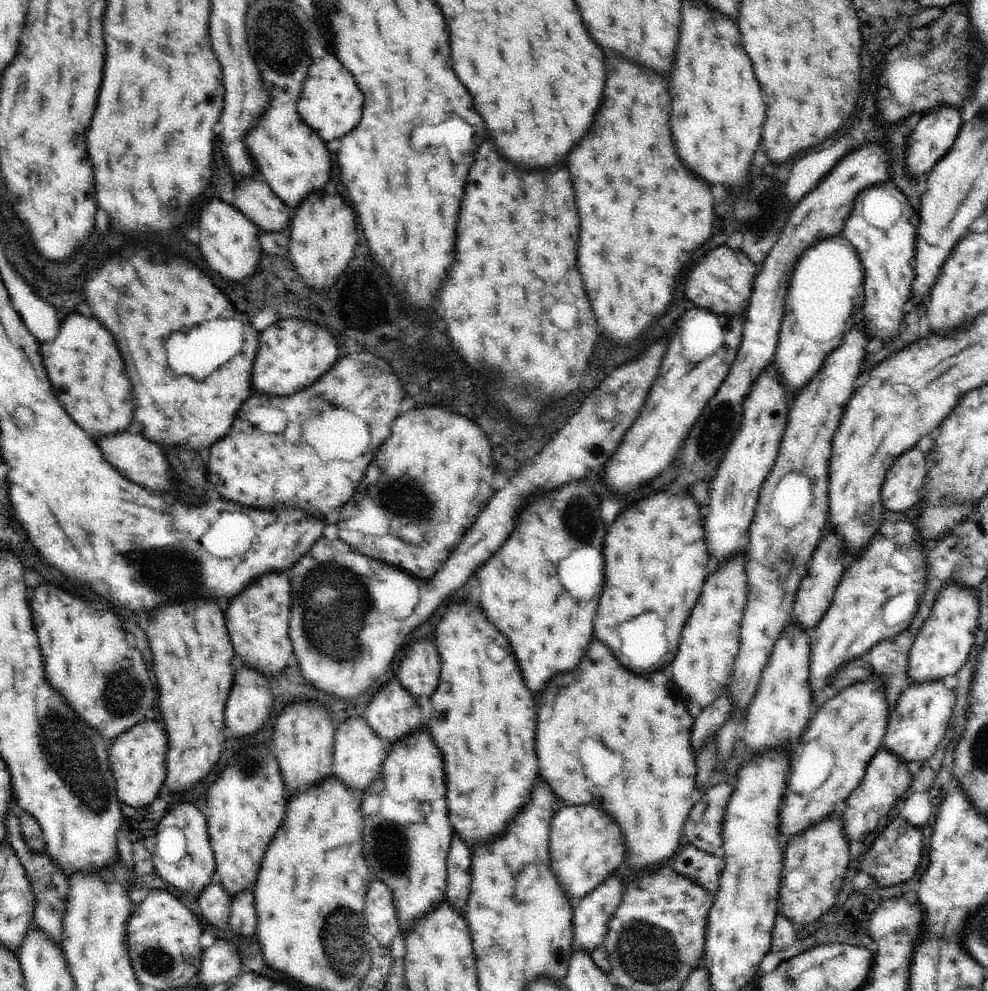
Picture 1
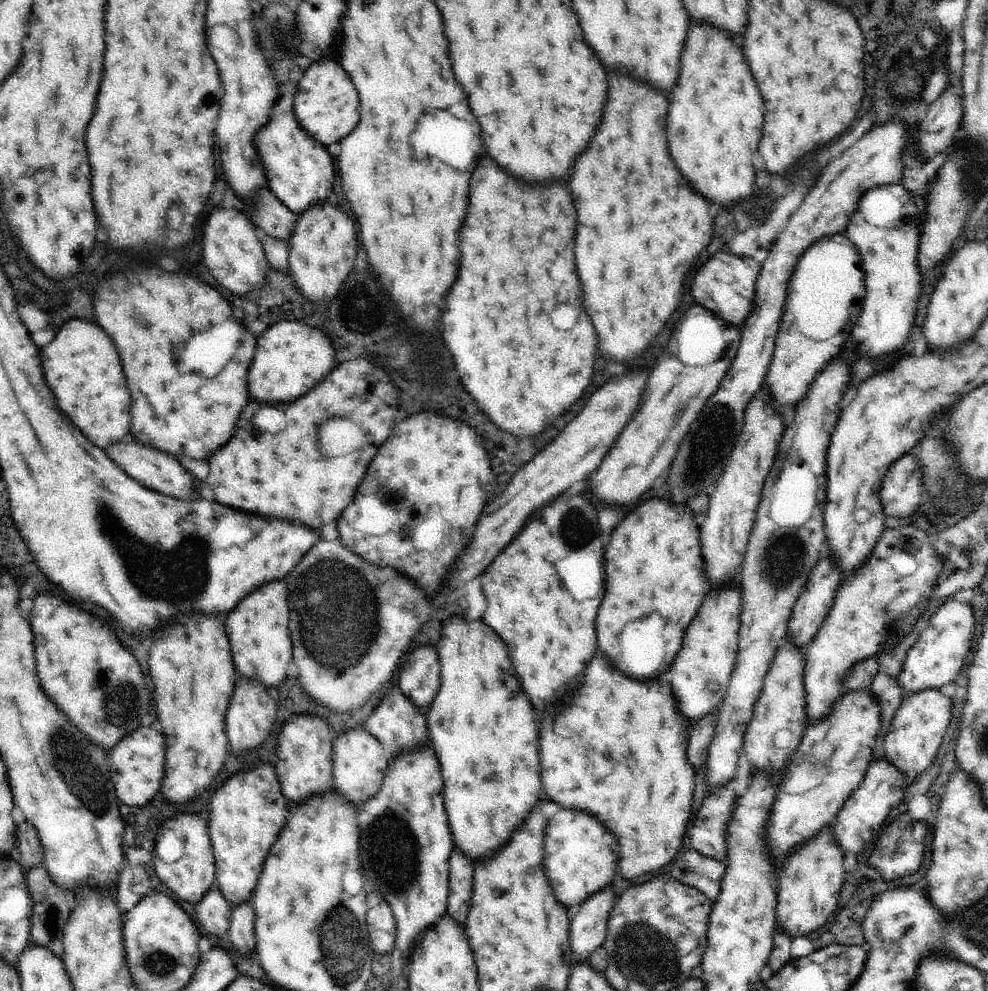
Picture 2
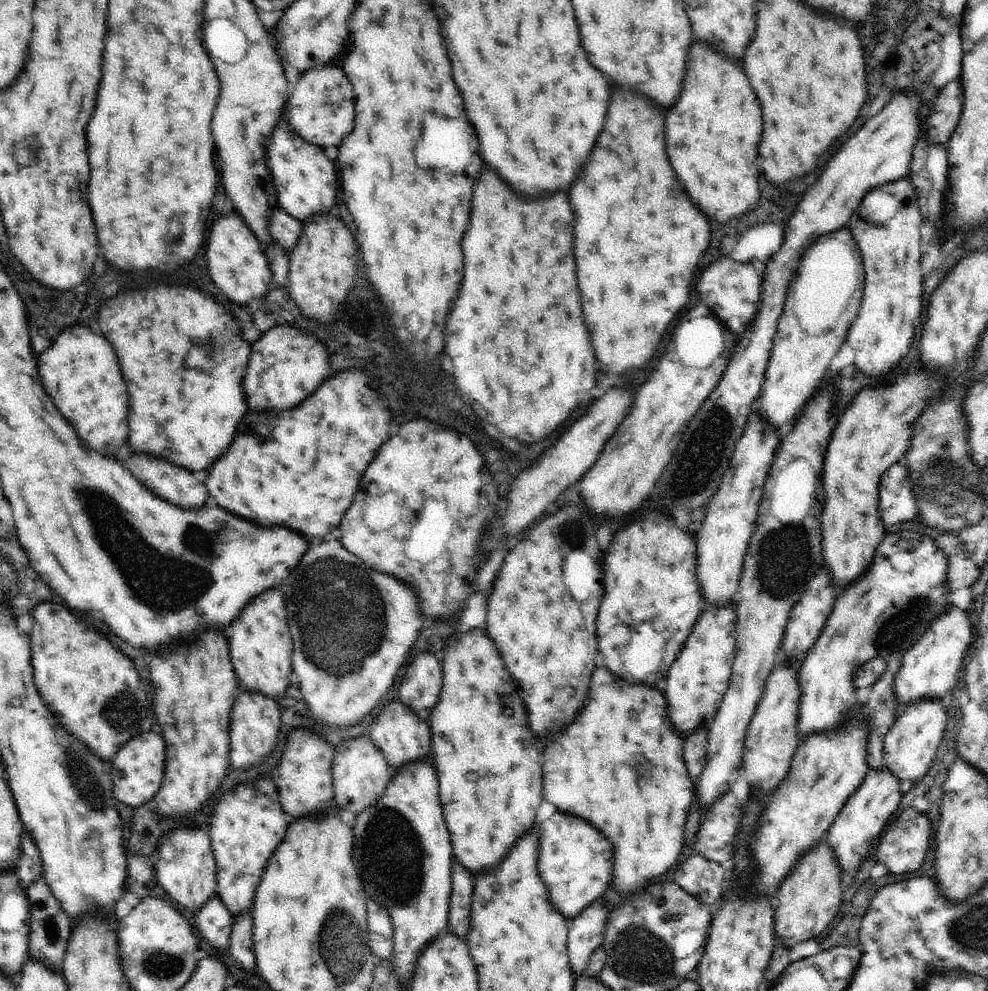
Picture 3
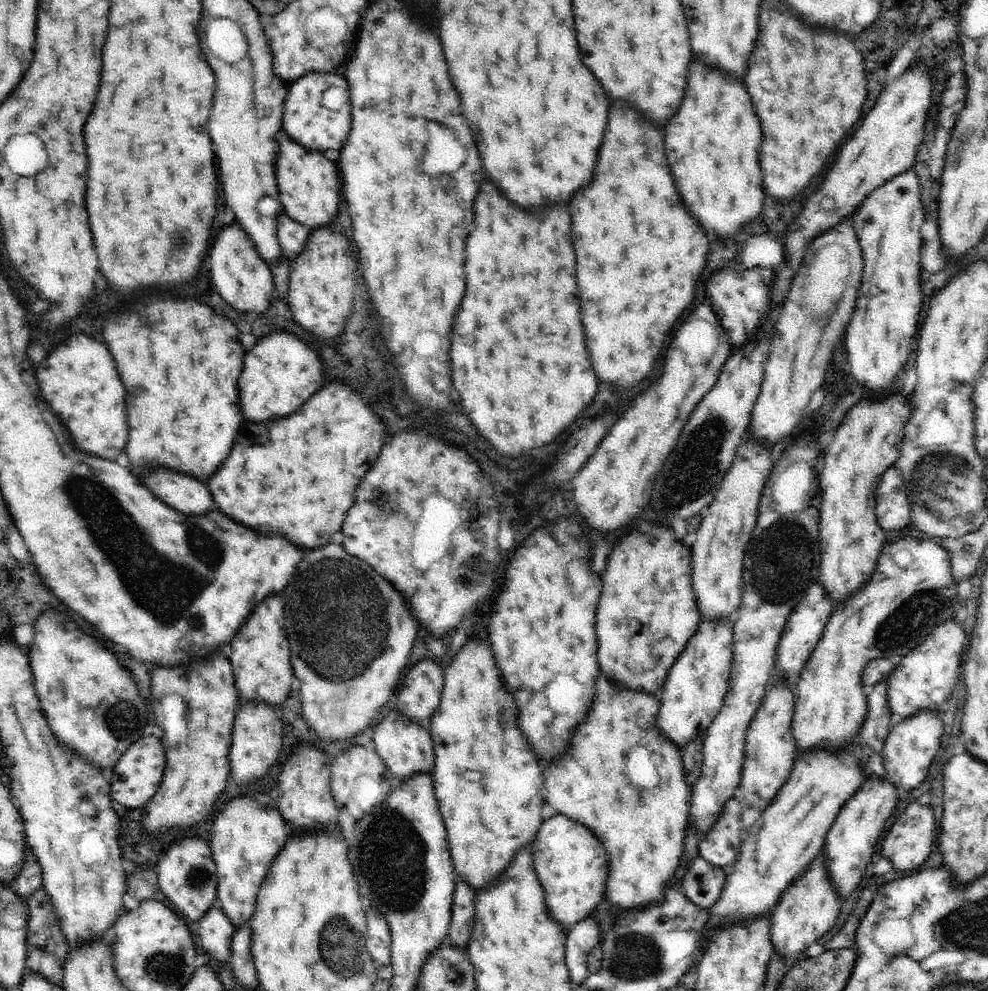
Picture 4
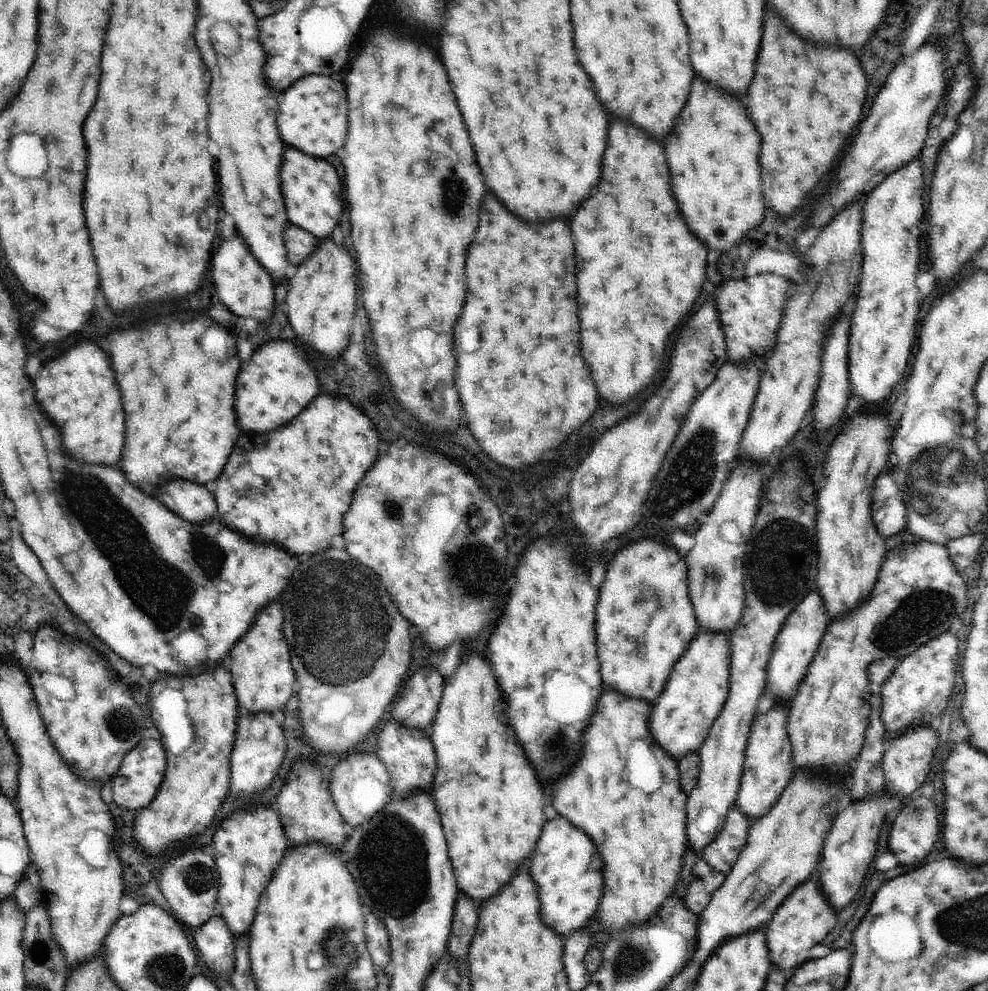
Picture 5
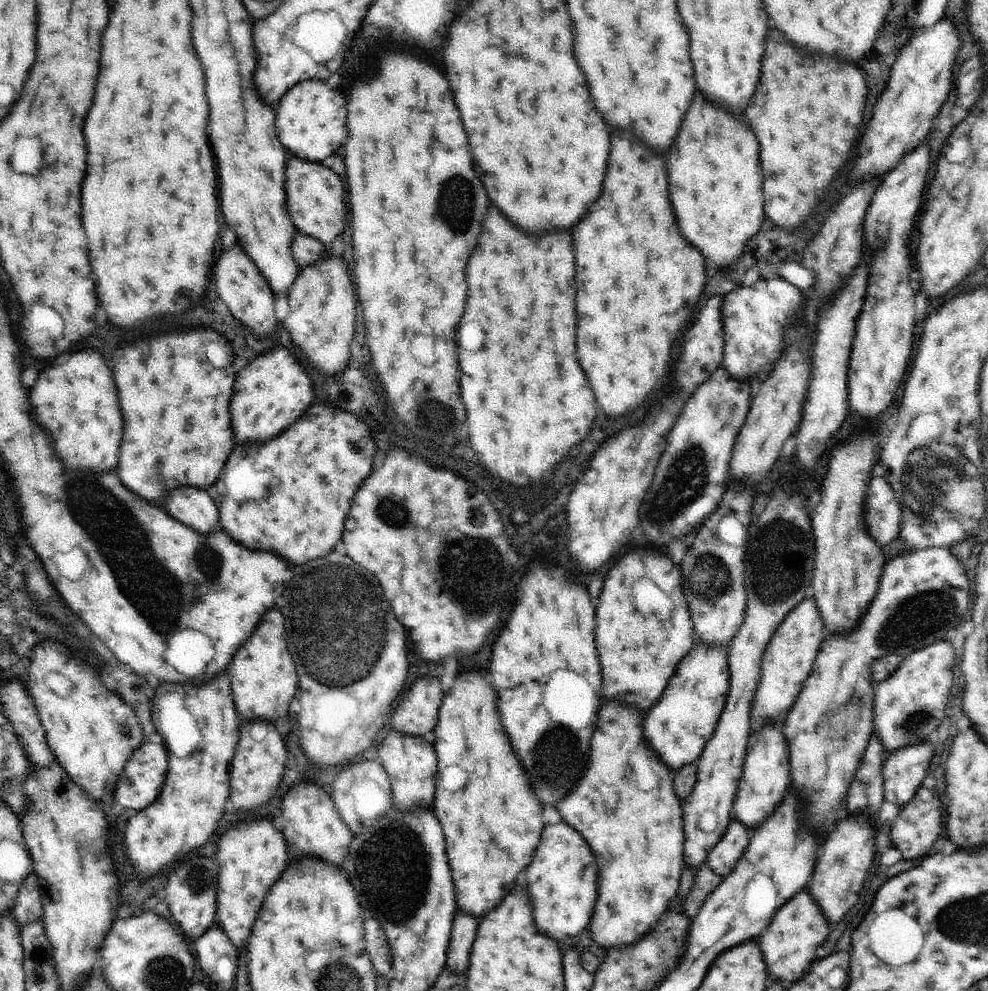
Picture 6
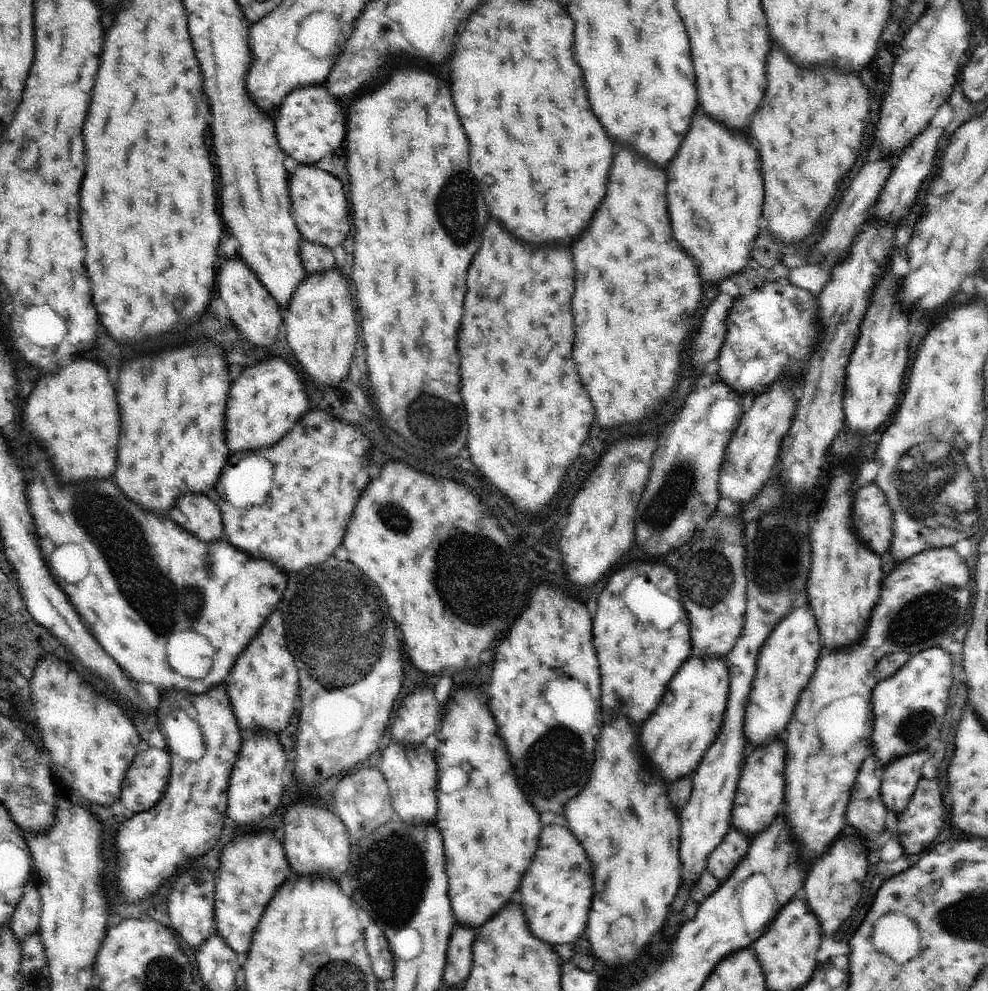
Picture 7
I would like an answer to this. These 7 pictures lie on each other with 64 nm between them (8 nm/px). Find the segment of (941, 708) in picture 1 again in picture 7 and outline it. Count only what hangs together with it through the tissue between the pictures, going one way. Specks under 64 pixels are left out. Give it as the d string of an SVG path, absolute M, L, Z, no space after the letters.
M922 750L896 758L883 768L880 790L887 810L899 815L908 808L914 791L923 779L924 764L930 758L932 755L928 750Z

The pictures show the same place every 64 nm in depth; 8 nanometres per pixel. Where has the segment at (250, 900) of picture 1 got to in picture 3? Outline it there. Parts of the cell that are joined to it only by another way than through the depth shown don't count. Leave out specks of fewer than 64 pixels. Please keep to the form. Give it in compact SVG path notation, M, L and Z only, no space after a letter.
M251 910L242 912L240 916L233 917L232 932L229 940L229 952L234 956L234 960L242 966L246 974L254 974L256 964L254 964L253 938L253 918Z

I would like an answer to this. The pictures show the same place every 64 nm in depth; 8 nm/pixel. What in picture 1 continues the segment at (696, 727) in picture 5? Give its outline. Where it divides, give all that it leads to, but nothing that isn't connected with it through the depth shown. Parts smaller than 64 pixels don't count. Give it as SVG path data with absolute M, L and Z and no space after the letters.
M732 560L724 566L718 566L714 574L708 576L704 584L700 602L692 612L688 626L682 630L680 650L674 662L664 668L664 674L674 680L682 696L690 702L694 714L707 708L726 692L729 680L735 667L739 651L740 627L748 594L744 564Z

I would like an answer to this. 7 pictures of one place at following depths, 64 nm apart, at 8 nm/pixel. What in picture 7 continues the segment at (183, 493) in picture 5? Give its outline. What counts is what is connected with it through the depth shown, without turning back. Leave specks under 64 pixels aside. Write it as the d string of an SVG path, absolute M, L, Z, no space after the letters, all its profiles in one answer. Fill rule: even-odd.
M206 496L180 498L180 504L170 512L170 518L204 542L216 542L224 537L224 523L218 505ZM182 516L186 518L184 524Z

